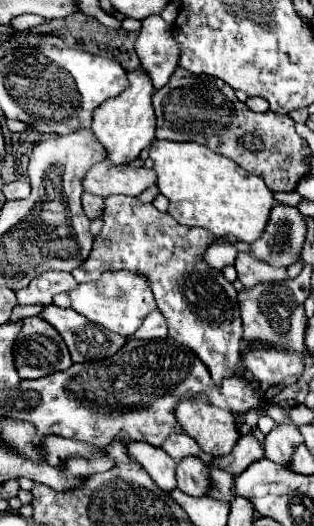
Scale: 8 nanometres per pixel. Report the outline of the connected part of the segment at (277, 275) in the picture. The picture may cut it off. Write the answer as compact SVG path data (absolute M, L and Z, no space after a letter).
M238 253L234 267L236 267L238 279L244 283L244 287L254 287L256 283L262 283L262 281L288 279L286 269L274 269L272 265L258 261L258 257L254 257L252 253Z

